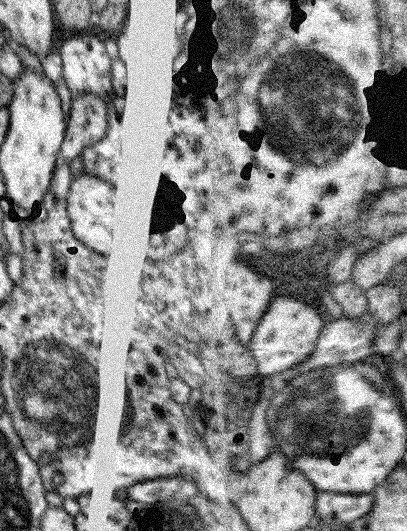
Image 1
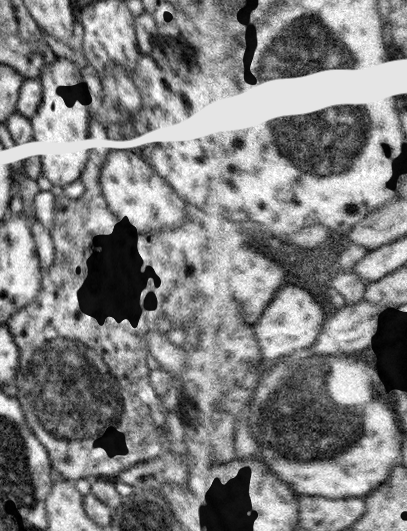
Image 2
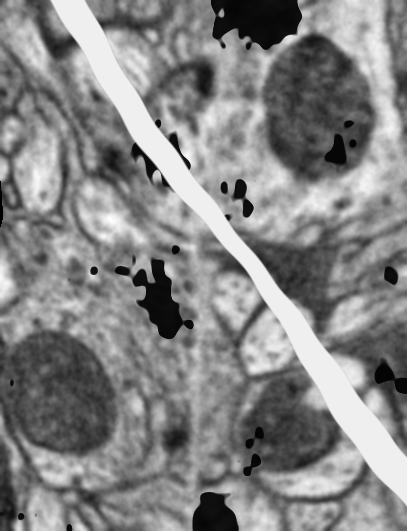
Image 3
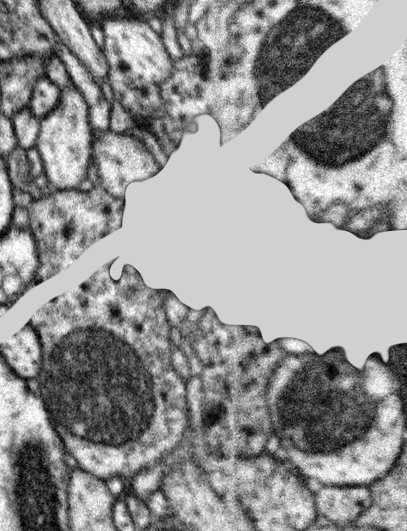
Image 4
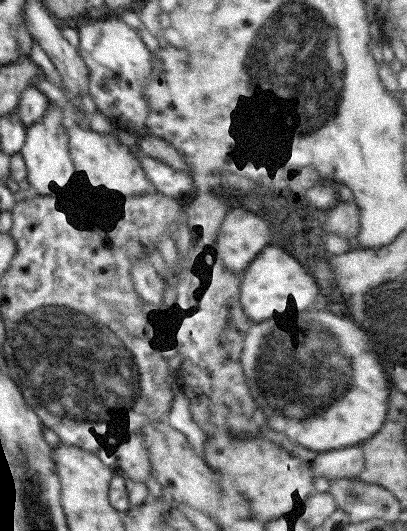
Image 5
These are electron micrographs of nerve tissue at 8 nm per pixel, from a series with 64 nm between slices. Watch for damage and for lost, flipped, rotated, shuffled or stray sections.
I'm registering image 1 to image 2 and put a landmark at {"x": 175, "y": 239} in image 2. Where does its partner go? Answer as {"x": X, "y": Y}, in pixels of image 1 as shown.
{"x": 176, "y": 260}

